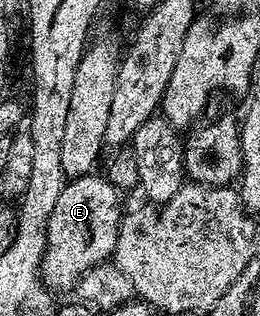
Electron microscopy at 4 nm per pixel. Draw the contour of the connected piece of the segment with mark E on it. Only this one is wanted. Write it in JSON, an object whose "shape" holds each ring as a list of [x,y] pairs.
{"shape":[[[93,172],[65,181],[62,196],[50,212],[50,224],[46,228],[46,252],[40,265],[40,277],[53,292],[70,291],[88,270],[107,262],[116,253],[116,241],[120,231],[121,191],[108,183],[107,177]]]}

